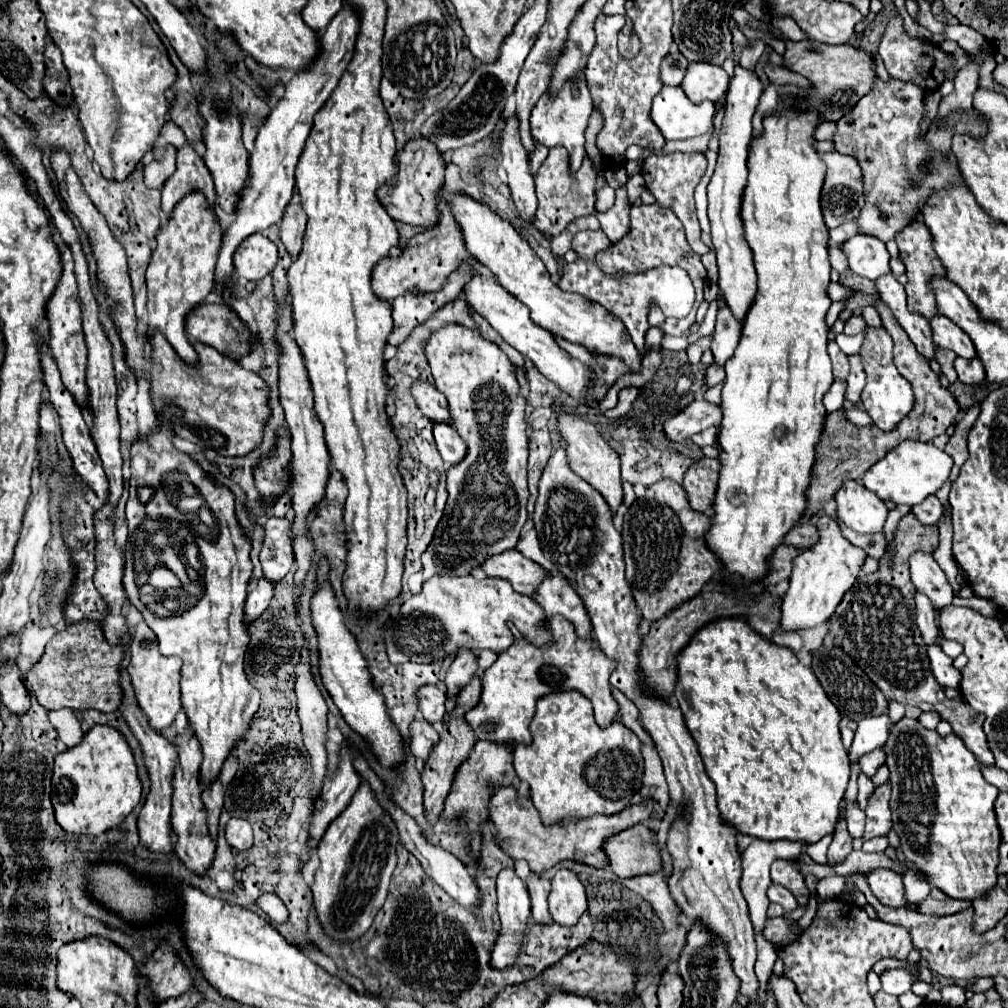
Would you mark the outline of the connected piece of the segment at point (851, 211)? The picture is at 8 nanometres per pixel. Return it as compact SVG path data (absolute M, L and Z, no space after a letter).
M821 153L827 163L827 177L821 191L823 217L829 229L855 219L865 205L863 175L857 157Z

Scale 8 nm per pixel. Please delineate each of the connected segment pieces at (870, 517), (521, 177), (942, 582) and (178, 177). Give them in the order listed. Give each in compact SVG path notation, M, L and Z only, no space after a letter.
M845 481L835 493L837 517L853 531L877 533L883 529L889 509L861 481Z
M507 115L507 127L503 131L501 139L501 165L507 171L507 185L511 189L511 197L519 209L519 215L525 221L533 219L533 213L537 211L537 197L533 191L533 177L529 173L529 163L525 149L519 141L517 133L517 117Z
M913 553L909 563L913 585L917 587L919 593L931 599L935 611L941 613L941 607L949 607L955 597L953 587L949 585L941 567L937 567L937 561L925 553Z
M185 145L177 151L177 171L169 177L169 181L163 187L163 199L161 207L165 215L173 213L173 207L189 193L199 191L209 201L211 209L217 211L217 195L213 177L209 175L209 169L205 167L205 161L193 151L191 145Z

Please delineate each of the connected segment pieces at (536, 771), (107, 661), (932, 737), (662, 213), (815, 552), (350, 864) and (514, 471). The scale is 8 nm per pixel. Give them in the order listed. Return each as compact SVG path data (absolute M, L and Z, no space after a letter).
M577 691L545 695L537 701L537 711L531 721L531 745L519 745L513 751L517 777L529 783L531 801L541 813L543 823L561 823L561 819L589 819L593 815L613 815L631 805L633 795L641 789L643 759L641 741L619 721L601 729L593 717L593 705Z
M83 619L73 623L65 631L57 633L45 647L45 653L37 665L27 673L27 681L39 699L39 703L53 709L99 709L103 713L117 711L123 699L121 691L121 659L125 657L123 647L113 647L97 621Z
M903 717L891 727L889 739L883 745L887 753L887 765L891 771L889 781L893 783L891 813L893 829L901 839L905 859L915 865L933 887L939 887L953 899L977 899L983 897L997 883L997 847L1001 845L1001 831L993 803L999 789L987 783L979 771L979 761L955 735L941 737L937 731L929 731L913 717Z
M653 203L653 205L641 205L641 207L633 207L631 209L631 231L615 245L611 245L605 251L597 253L595 263L601 267L601 271L605 273L617 273L617 271L627 271L627 273L635 273L635 271L649 271L653 267L659 265L679 265L683 267L691 281L693 287L697 291L697 301L693 311L685 317L685 319L665 319L659 329L667 335L683 335L693 323L695 323L695 311L697 307L703 303L703 287L707 281L707 271L699 259L699 255L689 247L687 239L685 239L685 229L681 227L681 221L677 219L677 215L673 215L673 211Z
M821 515L817 521L817 531L819 539L811 547L803 549L801 555L793 559L793 573L791 573L791 583L789 589L783 597L783 617L781 617L781 627L783 631L799 631L799 629L809 629L819 625L821 621L829 619L839 605L841 597L845 595L847 589L853 587L853 583L859 577L859 571L865 563L867 553L861 547L855 547L849 543L841 527L835 519L829 515Z
M363 781L347 809L337 815L333 823L329 823L317 845L321 865L315 871L311 891L319 919L333 939L351 941L371 927L371 921L389 891L389 881L397 865L397 843L397 825L385 807L377 803L369 783Z
M445 325L435 331L427 343L427 359L435 379L435 387L447 397L449 403L449 425L465 439L467 455L461 463L449 467L447 471L447 491L449 499L443 517L437 525L435 537L421 557L423 577L433 575L469 575L479 563L489 555L513 549L519 541L519 531L527 519L527 457L529 457L529 437L525 421L525 397L519 393L519 383L515 379L515 369L507 355L491 341L479 337L477 331L463 325Z

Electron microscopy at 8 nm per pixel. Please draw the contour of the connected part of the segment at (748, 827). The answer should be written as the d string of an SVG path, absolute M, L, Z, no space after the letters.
M719 619L717 623L707 623L705 627L701 627L697 631L697 635L691 637L691 641L685 645L681 655L677 655L675 697L685 715L689 733L693 735L695 743L699 745L707 775L711 777L711 781L717 787L717 803L719 803L721 817L727 823L731 823L739 833L753 835L753 837L767 839L767 841L791 839L791 841L815 843L823 835L827 835L835 829L835 821L839 817L839 803L845 795L847 781L849 781L849 757L847 757L847 749L843 747L841 735L839 735L841 715L839 715L837 707L833 707L833 703L825 695L821 683L817 683L817 677L811 673L811 669L801 665L791 649L775 645L773 641L769 641L763 635L759 635L757 631L753 631L747 625L747 619Z

